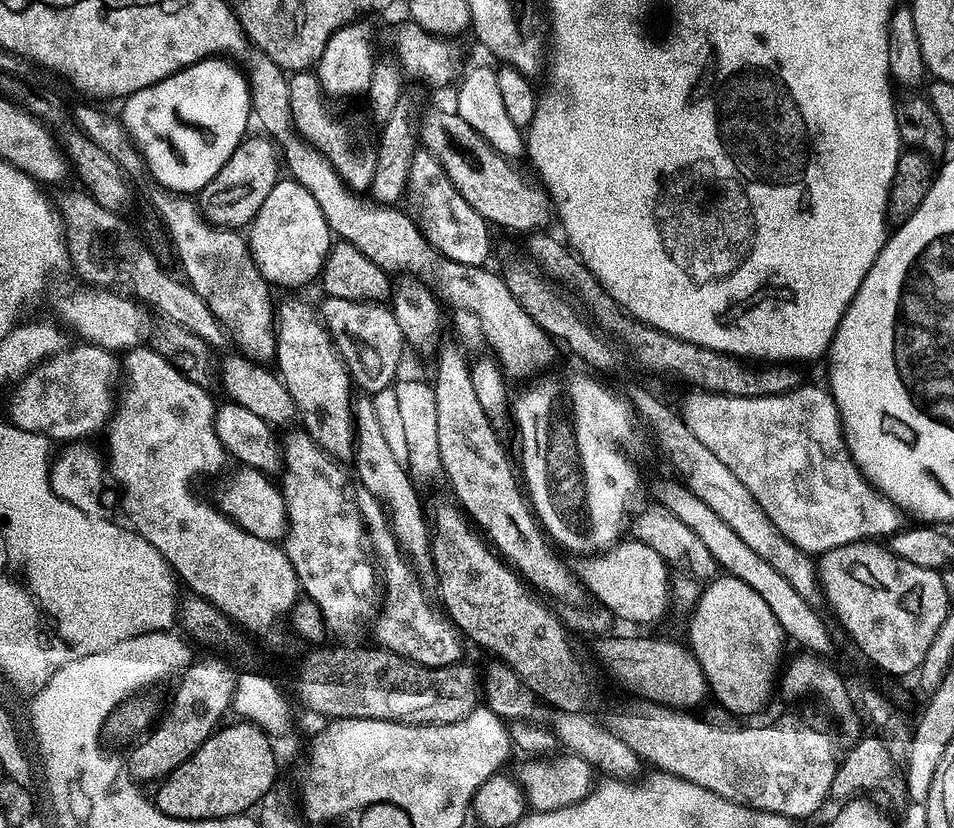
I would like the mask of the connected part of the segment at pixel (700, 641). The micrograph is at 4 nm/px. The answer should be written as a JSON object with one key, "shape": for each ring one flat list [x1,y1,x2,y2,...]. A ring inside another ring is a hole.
{"shape":[[724,574,721,577,708,588,706,586,698,598,698,610,690,622,688,646,705,673,709,691,714,698,716,696,719,704,732,714,752,716,765,706,774,686,775,676,777,679,786,643,784,628,753,587,736,576]]}

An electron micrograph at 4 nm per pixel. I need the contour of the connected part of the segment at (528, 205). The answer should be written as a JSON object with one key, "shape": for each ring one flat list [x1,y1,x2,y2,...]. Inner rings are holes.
{"shape":[[432,110,418,124,421,143,439,161,464,200,491,225,532,234,547,231,556,211,551,196,537,183,525,180,516,166,496,150,456,112]]}

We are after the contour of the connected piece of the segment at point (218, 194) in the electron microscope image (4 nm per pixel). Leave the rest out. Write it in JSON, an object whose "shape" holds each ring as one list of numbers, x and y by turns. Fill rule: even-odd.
{"shape":[[245,139,235,154,222,166,218,178,210,182,198,196,198,207,205,220,214,228,244,230,254,223,256,215,282,179,282,160,278,148,271,139],[281,170,281,173,280,173]]}

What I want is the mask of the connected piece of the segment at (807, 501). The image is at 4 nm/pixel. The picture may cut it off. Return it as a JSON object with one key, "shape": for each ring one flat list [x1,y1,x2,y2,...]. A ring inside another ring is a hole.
{"shape":[[806,384,784,395,762,396,760,398,724,396,705,390,694,390,691,392,693,393,685,400,683,408,680,408,680,415,690,432,738,477,740,483,744,484,748,488,748,492,754,496,757,504,762,508,770,522,799,551,811,556,821,556,830,550,840,549,842,546,890,538,903,529,902,518,904,516,901,509,877,491,865,479,860,468,854,462,853,456,849,452,848,441,844,437,844,427,841,422,840,411,837,408,837,402,833,398,831,391,828,391,825,387,822,389,816,386,807,386]]}

